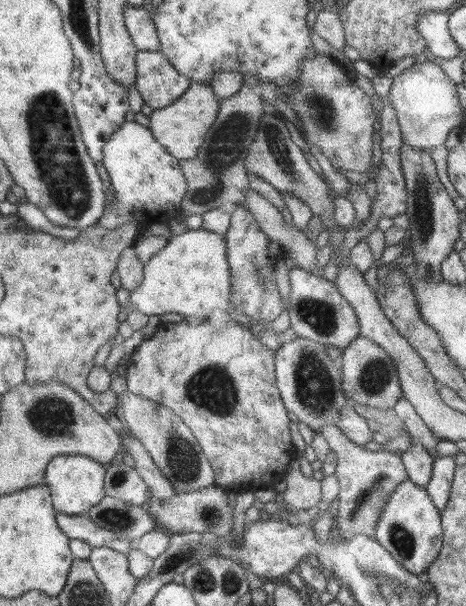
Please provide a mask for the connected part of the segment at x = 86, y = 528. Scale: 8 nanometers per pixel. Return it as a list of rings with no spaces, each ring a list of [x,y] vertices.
[[[57,511],[56,518],[60,530],[69,539],[82,539],[91,547],[107,546],[122,554],[128,554],[135,545],[136,540],[130,540],[123,533],[115,533],[94,524],[85,514],[69,515]]]

